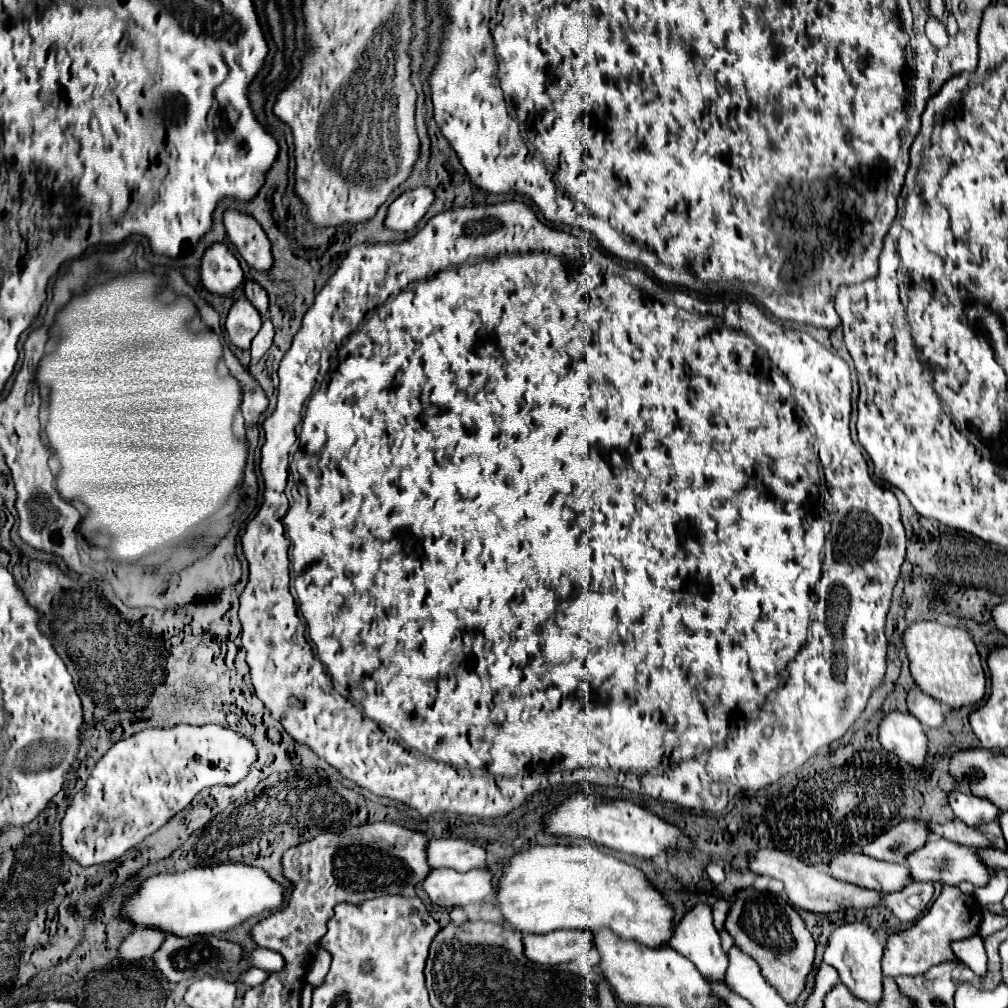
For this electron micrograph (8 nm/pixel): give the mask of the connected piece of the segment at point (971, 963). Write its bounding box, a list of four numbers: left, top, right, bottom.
[950,936,986,976]

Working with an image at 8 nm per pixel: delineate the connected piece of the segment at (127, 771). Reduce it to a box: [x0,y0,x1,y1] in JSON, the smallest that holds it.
[62,724,256,866]

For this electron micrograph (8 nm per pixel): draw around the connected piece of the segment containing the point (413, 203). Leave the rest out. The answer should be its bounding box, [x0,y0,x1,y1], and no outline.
[384,188,434,232]

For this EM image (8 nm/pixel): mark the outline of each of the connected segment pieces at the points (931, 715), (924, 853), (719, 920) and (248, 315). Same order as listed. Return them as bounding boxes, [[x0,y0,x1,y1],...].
[[908,688,944,730],[906,836,996,886],[712,900,728,930],[226,298,262,350]]

